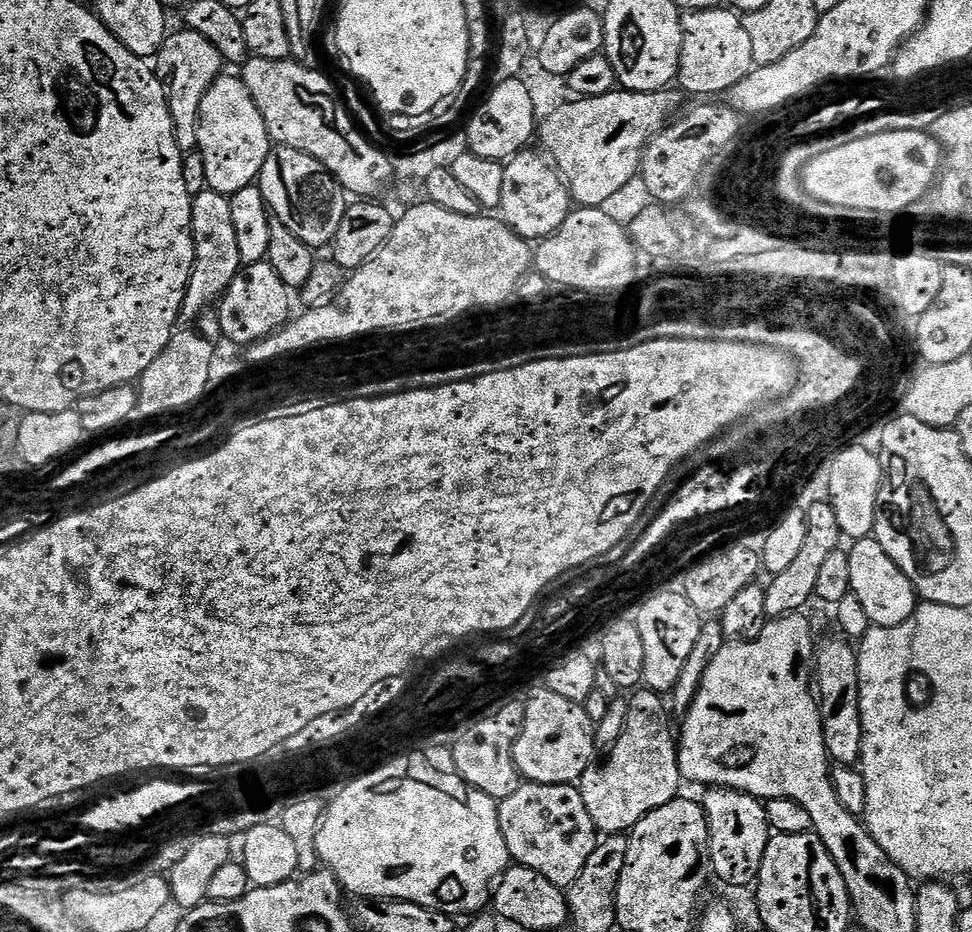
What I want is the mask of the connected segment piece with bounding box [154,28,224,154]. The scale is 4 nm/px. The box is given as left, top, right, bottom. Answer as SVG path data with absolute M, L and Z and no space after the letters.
M184 28L181 32L175 32L165 37L163 46L154 58L154 71L156 77L164 84L168 109L174 122L175 140L180 151L187 154L199 147L197 128L200 125L202 98L205 97L206 90L223 73L224 59L221 52L196 31Z

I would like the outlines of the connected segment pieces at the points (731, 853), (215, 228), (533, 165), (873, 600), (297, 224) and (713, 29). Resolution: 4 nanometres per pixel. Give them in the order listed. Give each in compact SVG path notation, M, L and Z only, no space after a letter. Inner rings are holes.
M709 787L702 796L704 813L708 819L708 854L710 872L732 888L755 885L760 875L762 858L770 839L770 829L764 804L747 792L733 788Z
M206 190L202 194L192 197L192 237L196 243L196 261L190 274L190 282L186 290L184 305L180 311L180 320L192 322L205 315L208 308L217 303L230 286L230 282L238 275L242 267L238 254L238 238L234 234L234 218L230 214L230 199L220 192Z
M522 151L504 164L502 202L498 212L504 223L523 240L539 242L554 235L562 222L566 222L574 201L564 177L556 171L551 159L539 151L532 151Z
M875 538L855 541L847 549L850 558L850 586L852 593L862 602L862 610L866 610L866 618L869 625L877 628L893 628L906 618L916 613L918 597L912 580L898 570L894 558L882 550L882 546ZM852 547L852 548L851 548Z
M273 147L260 171L258 186L262 190L264 201L268 203L271 215L280 220L296 238L306 242L314 250L327 249L331 245L338 234L338 226L342 226L342 218L348 209L350 196L336 181L335 176L326 170L326 166L322 166L322 162L318 162L302 150Z
M721 6L714 10L686 12L680 17L682 22L682 58L678 84L692 98L716 98L727 94L742 78L751 74L754 67L754 50L750 47L750 37L746 35L743 19L731 7Z

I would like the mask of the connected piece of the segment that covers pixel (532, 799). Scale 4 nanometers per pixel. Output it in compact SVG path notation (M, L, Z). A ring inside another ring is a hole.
M521 782L510 798L502 798L497 803L496 809L509 857L519 867L542 874L546 882L554 882L561 890L575 882L590 854L594 854L598 833L576 784Z

